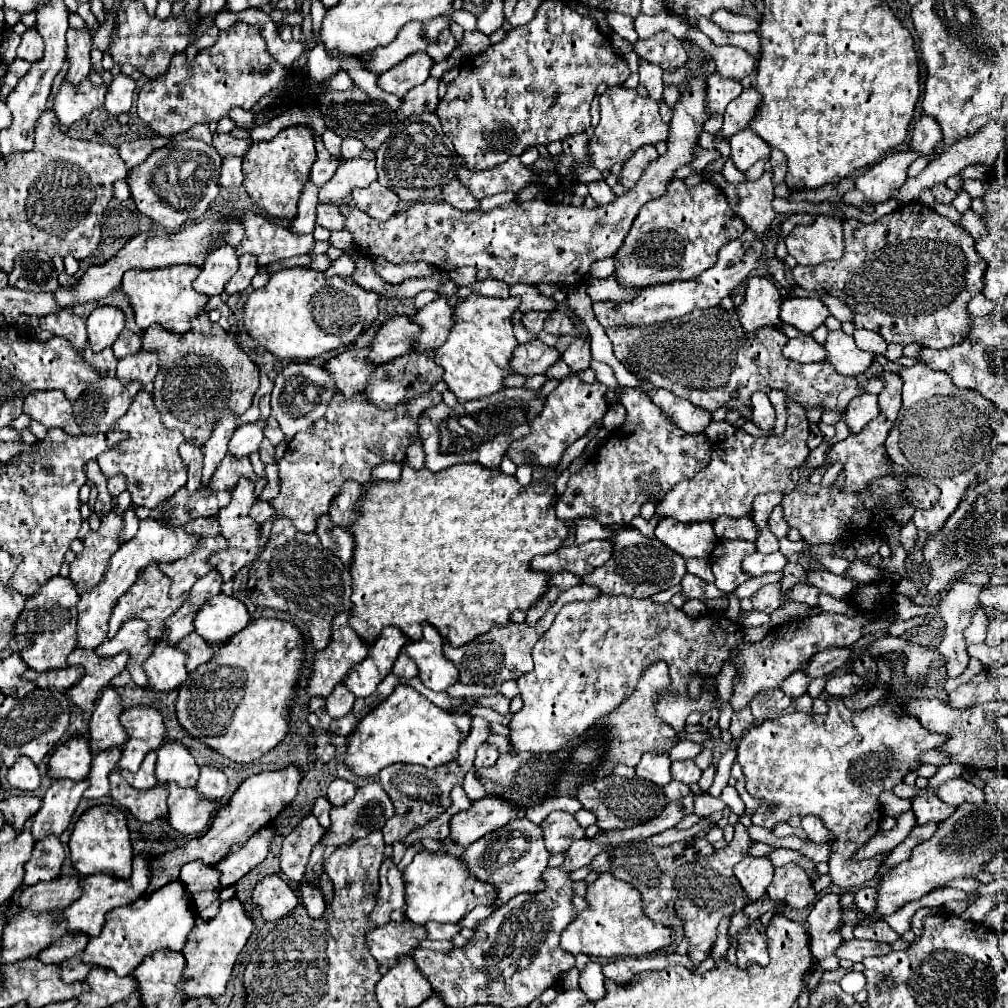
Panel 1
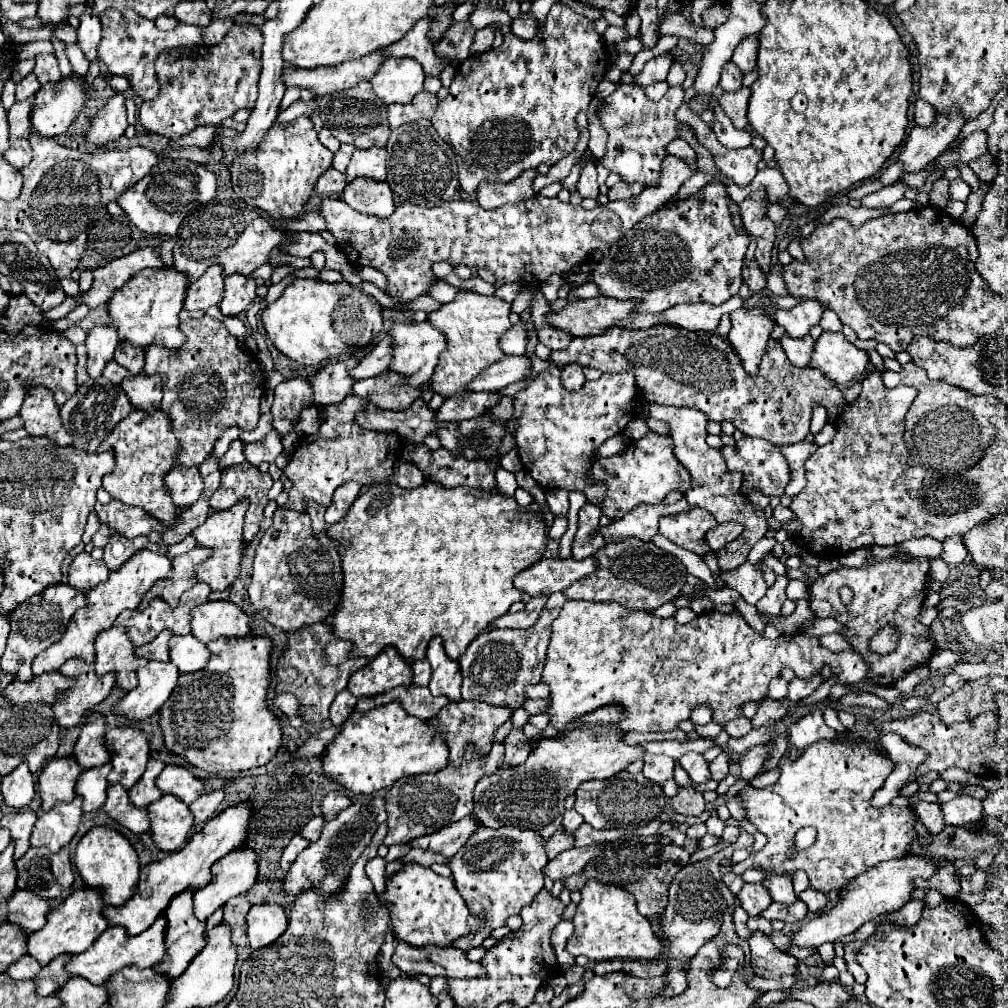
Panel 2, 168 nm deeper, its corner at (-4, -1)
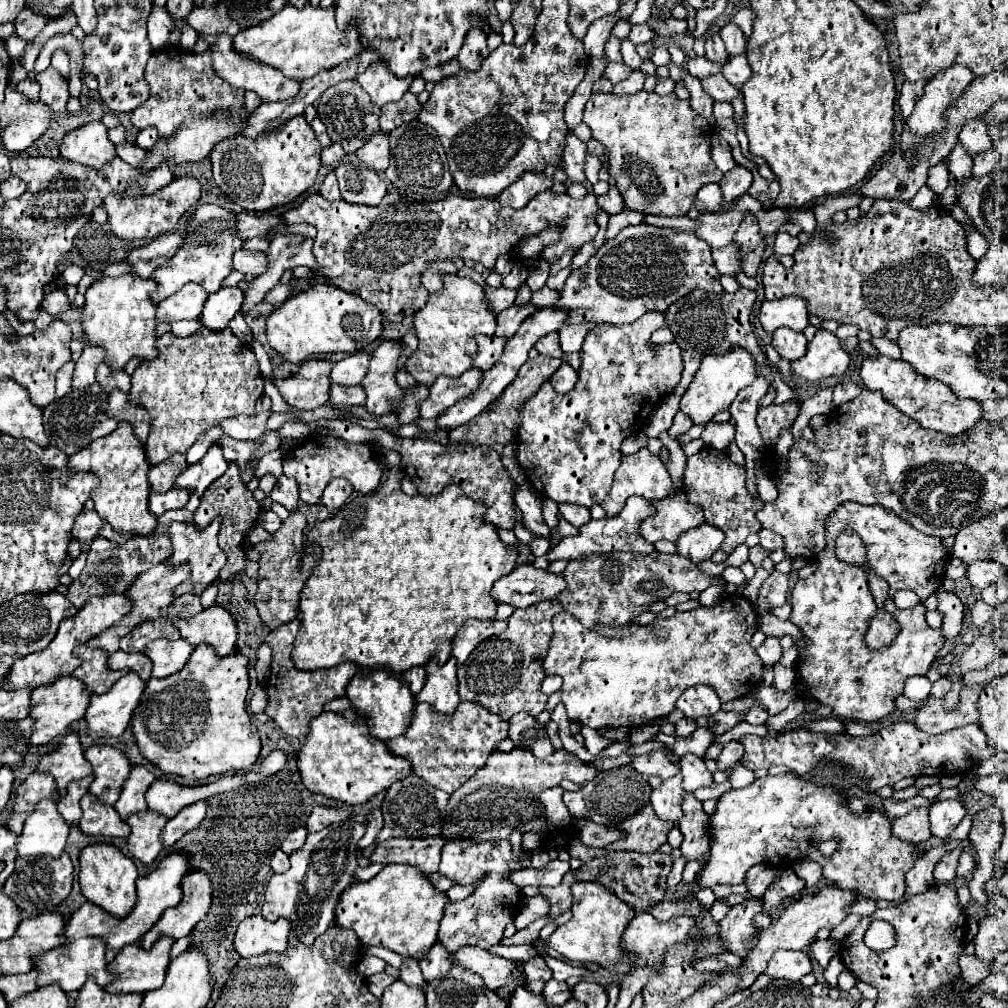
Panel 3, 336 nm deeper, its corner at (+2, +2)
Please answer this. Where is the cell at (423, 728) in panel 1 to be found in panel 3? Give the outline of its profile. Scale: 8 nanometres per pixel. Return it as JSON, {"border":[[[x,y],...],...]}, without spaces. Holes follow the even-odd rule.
{"border":[[[322,713],[310,721],[308,739],[298,751],[298,769],[304,785],[312,793],[322,793],[348,805],[366,803],[376,793],[388,789],[394,781],[410,775],[410,763],[406,763],[406,757],[394,757],[394,753],[386,749],[386,743],[370,733],[366,717],[348,723],[342,713]]]}

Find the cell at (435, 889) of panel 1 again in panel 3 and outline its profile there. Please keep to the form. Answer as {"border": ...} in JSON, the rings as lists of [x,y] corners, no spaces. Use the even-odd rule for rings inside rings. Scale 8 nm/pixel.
{"border":[[[386,865],[370,881],[350,885],[336,907],[336,923],[354,929],[364,945],[386,947],[402,957],[422,959],[438,941],[438,925],[444,917],[448,895],[436,889],[428,877],[410,865]]]}

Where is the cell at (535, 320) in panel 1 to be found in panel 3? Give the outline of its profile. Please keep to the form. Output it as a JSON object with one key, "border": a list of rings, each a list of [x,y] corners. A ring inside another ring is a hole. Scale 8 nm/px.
{"border":[[[486,335],[486,337],[478,337],[478,353],[474,359],[474,367],[488,371],[498,357],[502,357],[502,349],[506,345],[506,337],[498,337],[498,335]]]}

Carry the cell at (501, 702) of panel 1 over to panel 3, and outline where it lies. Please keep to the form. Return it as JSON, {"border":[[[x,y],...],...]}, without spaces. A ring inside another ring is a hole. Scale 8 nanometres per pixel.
{"border":[[[462,701],[456,713],[444,715],[438,713],[432,705],[416,703],[412,723],[406,733],[390,739],[386,745],[392,753],[408,757],[412,761],[414,773],[420,775],[424,781],[446,793],[454,793],[486,763],[486,757],[496,749],[502,739],[506,739],[506,735],[508,723],[488,709],[482,709],[482,705]]]}

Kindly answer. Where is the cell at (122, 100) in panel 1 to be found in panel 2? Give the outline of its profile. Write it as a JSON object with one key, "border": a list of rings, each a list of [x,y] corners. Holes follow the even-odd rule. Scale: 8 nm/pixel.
{"border":[[[118,92],[108,100],[108,104],[102,110],[98,110],[98,114],[90,122],[90,128],[84,132],[84,136],[88,144],[104,146],[108,142],[120,140],[126,128],[128,128],[128,122],[126,122],[124,96]]]}

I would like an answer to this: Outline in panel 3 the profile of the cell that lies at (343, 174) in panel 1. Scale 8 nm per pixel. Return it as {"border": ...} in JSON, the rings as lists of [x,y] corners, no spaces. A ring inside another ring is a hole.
{"border":[[[376,133],[372,135],[358,151],[358,159],[368,167],[368,169],[374,169],[374,171],[384,171],[386,165],[390,163],[390,145],[388,145],[388,135],[386,133]]]}

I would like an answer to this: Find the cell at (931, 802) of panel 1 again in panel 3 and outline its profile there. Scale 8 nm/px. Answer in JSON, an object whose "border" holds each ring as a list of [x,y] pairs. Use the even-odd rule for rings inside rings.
{"border":[[[916,807],[908,815],[896,817],[894,825],[892,825],[892,833],[910,843],[926,841],[932,835],[930,827],[928,827],[928,809]]]}

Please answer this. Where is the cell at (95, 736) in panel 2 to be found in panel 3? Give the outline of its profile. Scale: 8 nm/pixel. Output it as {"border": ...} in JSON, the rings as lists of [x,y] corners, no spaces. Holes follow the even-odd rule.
{"border":[[[76,731],[68,733],[64,737],[60,749],[42,755],[38,771],[48,771],[50,775],[54,775],[58,789],[60,789],[60,797],[64,795],[70,781],[88,777],[90,775],[90,763],[84,757],[80,735]]]}

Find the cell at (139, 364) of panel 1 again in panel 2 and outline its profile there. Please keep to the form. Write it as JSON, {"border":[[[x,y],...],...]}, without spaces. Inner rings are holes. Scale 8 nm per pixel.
{"border":[[[132,376],[122,382],[122,390],[126,392],[130,404],[136,410],[142,410],[146,414],[154,414],[160,410],[162,402],[162,380],[160,376]]]}

